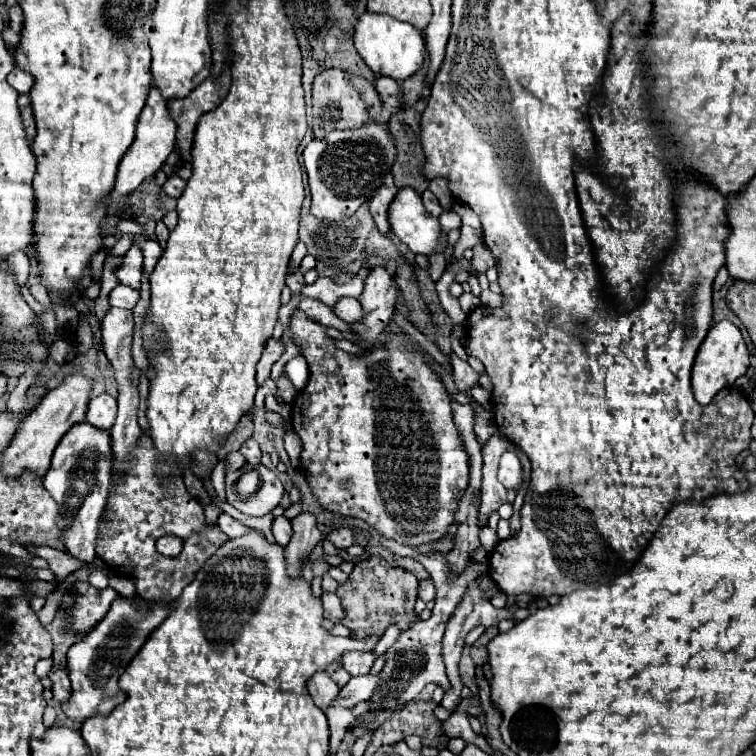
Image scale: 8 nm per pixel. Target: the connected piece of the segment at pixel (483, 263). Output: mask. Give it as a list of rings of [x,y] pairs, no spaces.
[[[483,243],[473,247],[473,267],[477,269],[477,273],[485,273],[493,265],[495,265],[493,263],[493,255],[489,253],[489,249],[483,247]]]

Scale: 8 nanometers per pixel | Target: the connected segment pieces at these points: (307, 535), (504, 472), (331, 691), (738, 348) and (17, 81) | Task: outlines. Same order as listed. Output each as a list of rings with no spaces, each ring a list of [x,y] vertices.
[[[301,511],[291,521],[291,525],[293,525],[293,537],[291,537],[291,543],[285,547],[285,555],[289,561],[289,575],[299,575],[303,557],[309,555],[313,547],[325,537],[318,529],[313,513]]]
[[[505,451],[501,455],[497,477],[509,489],[519,485],[519,481],[521,481],[521,463],[519,463],[519,457],[513,451]]]
[[[315,673],[309,683],[307,683],[307,689],[315,701],[315,705],[321,709],[321,711],[327,711],[329,705],[337,699],[337,693],[339,693],[339,687],[337,683],[327,675],[327,673]]]
[[[731,321],[715,323],[709,329],[705,341],[701,343],[701,347],[697,351],[697,357],[695,357],[693,371],[691,371],[691,387],[693,387],[695,399],[701,405],[707,405],[717,391],[721,391],[725,387],[731,387],[737,377],[745,375],[745,371],[749,367],[749,357],[751,355],[747,351],[747,345],[745,345],[745,339],[743,339],[741,331]]]
[[[15,67],[15,69],[11,71],[11,75],[9,75],[9,83],[11,83],[19,93],[29,93],[31,87],[33,87],[33,83],[35,83],[35,79],[33,79],[31,73]]]

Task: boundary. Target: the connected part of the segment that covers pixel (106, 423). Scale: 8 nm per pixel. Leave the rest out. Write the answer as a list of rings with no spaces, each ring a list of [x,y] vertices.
[[[101,393],[99,397],[93,397],[89,401],[87,423],[109,431],[113,427],[113,423],[115,423],[115,415],[117,415],[117,401],[111,395]]]

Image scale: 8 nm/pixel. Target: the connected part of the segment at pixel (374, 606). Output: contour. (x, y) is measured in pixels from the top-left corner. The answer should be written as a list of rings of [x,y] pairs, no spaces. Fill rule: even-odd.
[[[369,557],[365,561],[359,561],[349,575],[349,581],[337,589],[337,595],[345,609],[343,625],[349,627],[357,639],[363,639],[367,635],[383,635],[391,623],[397,623],[401,629],[405,629],[409,623],[417,621],[417,615],[413,613],[417,585],[419,581],[411,571],[389,565],[383,557]]]

